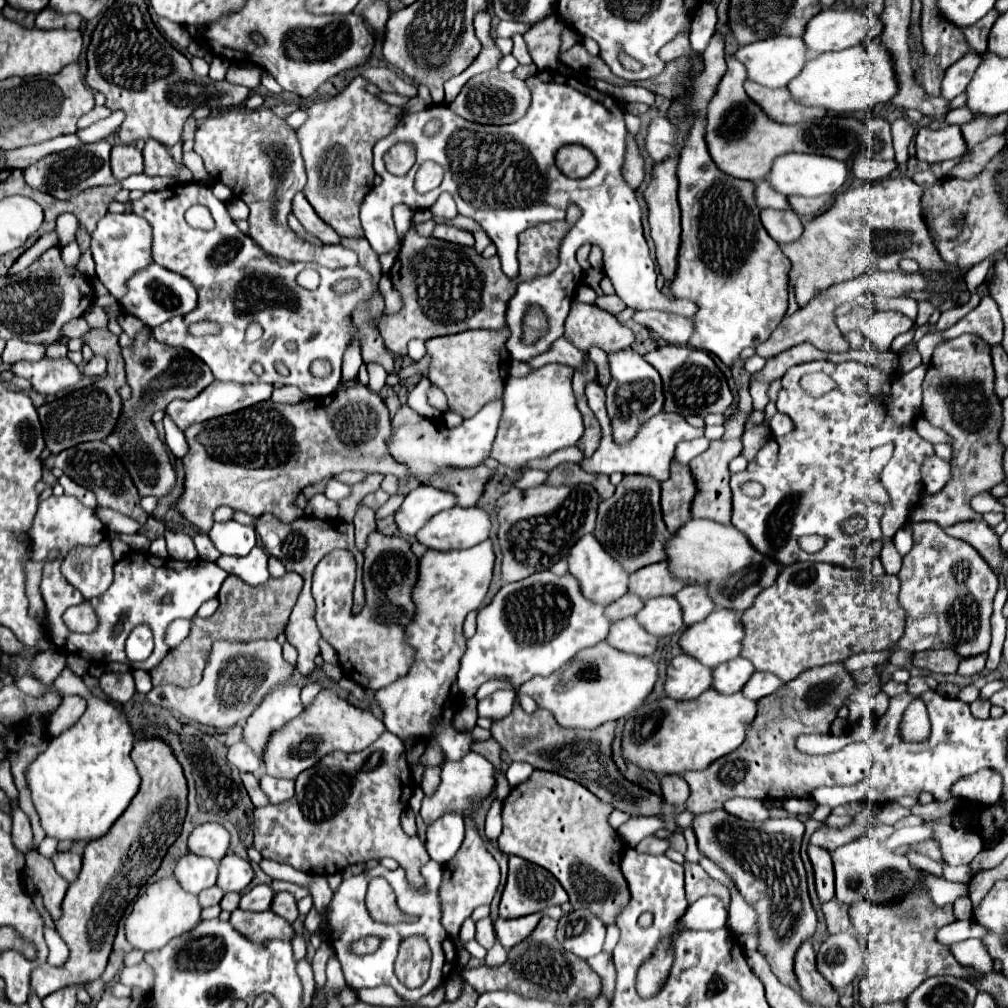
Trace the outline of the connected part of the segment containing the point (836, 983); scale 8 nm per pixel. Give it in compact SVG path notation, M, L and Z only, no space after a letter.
M831 934L817 952L817 970L833 988L845 988L865 964L865 954L855 936Z

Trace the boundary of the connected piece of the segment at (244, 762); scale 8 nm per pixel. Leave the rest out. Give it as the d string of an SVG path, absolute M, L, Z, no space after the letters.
M243 742L229 746L227 758L241 772L251 772L251 774L261 772L261 760L255 758L255 752L251 752L251 748L247 748L247 744L243 744Z

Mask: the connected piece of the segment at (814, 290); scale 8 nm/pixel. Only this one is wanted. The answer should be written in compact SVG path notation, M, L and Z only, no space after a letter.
M891 176L891 178L883 178L879 182L867 182L859 188L839 194L831 210L827 210L819 218L813 218L811 222L805 224L805 232L797 242L781 244L783 254L791 260L789 288L793 288L799 308L805 306L819 292L827 290L833 284L853 280L861 274L869 274L869 272L877 272L877 270L899 270L901 258L917 260L921 270L929 270L929 272L937 272L937 274L947 272L945 260L941 260L941 256L937 252L933 252L933 242L927 234L925 220L921 218L921 202L919 202L921 194L923 194L923 188L917 186L907 176L895 176L895 178Z

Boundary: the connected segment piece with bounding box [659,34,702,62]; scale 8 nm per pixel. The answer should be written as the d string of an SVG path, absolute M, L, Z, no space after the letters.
M679 34L675 39L671 40L669 44L665 44L661 50L659 50L659 56L665 60L665 62L671 62L671 60L677 60L681 58L683 54L690 54L696 61L702 62L702 60L693 55L696 54L690 47L688 34Z

